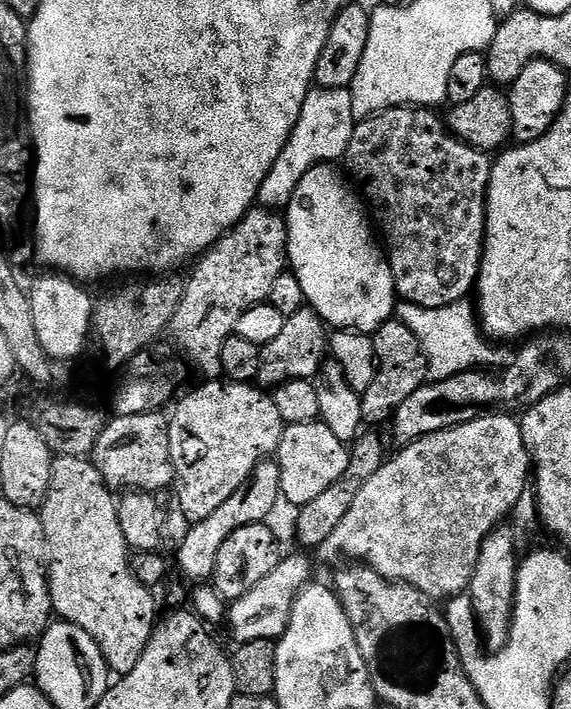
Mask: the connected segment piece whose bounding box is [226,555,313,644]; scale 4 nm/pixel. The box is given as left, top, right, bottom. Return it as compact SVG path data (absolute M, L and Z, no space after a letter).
M285 555L278 566L274 566L274 570L270 570L270 574L266 574L258 586L254 586L254 590L231 601L226 613L226 624L232 627L236 642L249 644L255 640L279 640L292 621L292 604L296 601L296 595L313 579L311 576L312 564L306 557Z

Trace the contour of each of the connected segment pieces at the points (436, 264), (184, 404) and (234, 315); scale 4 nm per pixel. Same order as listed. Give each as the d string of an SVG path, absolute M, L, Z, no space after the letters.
M409 106L407 108L388 108L384 112L369 116L367 120L361 120L357 123L354 134L350 138L350 146L342 158L343 163L348 163L349 173L347 172L347 175L351 177L354 184L354 179L356 179L357 185L355 184L355 187L362 193L363 199L366 201L367 211L370 213L379 235L382 237L382 244L386 249L388 265L394 278L397 297L403 303L417 304L427 308L450 306L454 302L465 299L475 289L476 280L480 276L480 259L484 253L484 227L488 217L488 183L490 182L493 165L489 153L480 152L477 148L472 148L468 144L457 140L449 132L447 123L441 117L439 120L435 116L436 114L431 108Z
M215 379L194 389L189 396L181 395L180 405L178 400L168 422L170 454L176 471L174 493L189 525L210 518L250 478L261 460L275 453L286 427L278 406L274 406L271 395L263 387Z
M259 206L253 207L252 211L246 213L240 223L230 229L222 239L220 239L213 248L209 248L203 256L199 257L195 261L194 267L196 269L192 272L192 277L187 277L184 293L182 294L182 302L178 306L178 310L174 314L172 323L170 325L170 337L177 344L178 347L184 351L184 356L193 364L196 368L212 368L215 369L220 363L220 355L222 354L222 346L231 336L234 335L236 327L238 326L238 318L242 318L242 314L246 314L248 308L253 308L259 304L265 303L267 301L268 295L270 294L270 289L272 283L278 278L278 274L282 274L286 270L286 257L288 255L288 221L279 211L269 210L267 208L262 208Z

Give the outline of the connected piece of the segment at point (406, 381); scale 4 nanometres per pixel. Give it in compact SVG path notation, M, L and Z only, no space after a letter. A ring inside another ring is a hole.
M395 318L387 320L377 332L371 333L374 346L374 358L376 369L374 370L374 382L370 382L370 390L362 393L362 414L364 424L368 426L380 426L383 422L391 421L393 414L418 390L418 386L426 383L428 374L428 359L424 357L422 346L418 338L414 338L414 330Z

